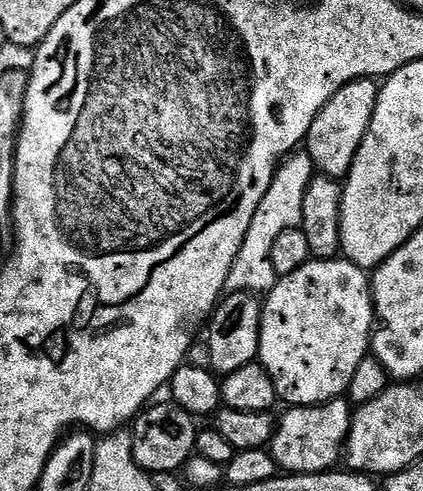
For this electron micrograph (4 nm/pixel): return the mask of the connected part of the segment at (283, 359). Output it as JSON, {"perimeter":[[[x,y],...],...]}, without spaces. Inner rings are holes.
{"perimeter":[[[343,257],[335,259],[313,258],[311,261],[303,263],[297,271],[291,271],[289,275],[279,276],[276,284],[272,286],[272,290],[267,292],[260,312],[260,353],[258,362],[261,367],[266,369],[266,373],[270,373],[270,377],[274,381],[276,394],[283,402],[285,399],[285,404],[294,407],[319,407],[321,403],[329,403],[332,399],[339,399],[347,392],[358,365],[369,354],[376,322],[376,309],[372,302],[372,285],[369,272],[358,266],[357,263],[353,263],[352,260]]]}

